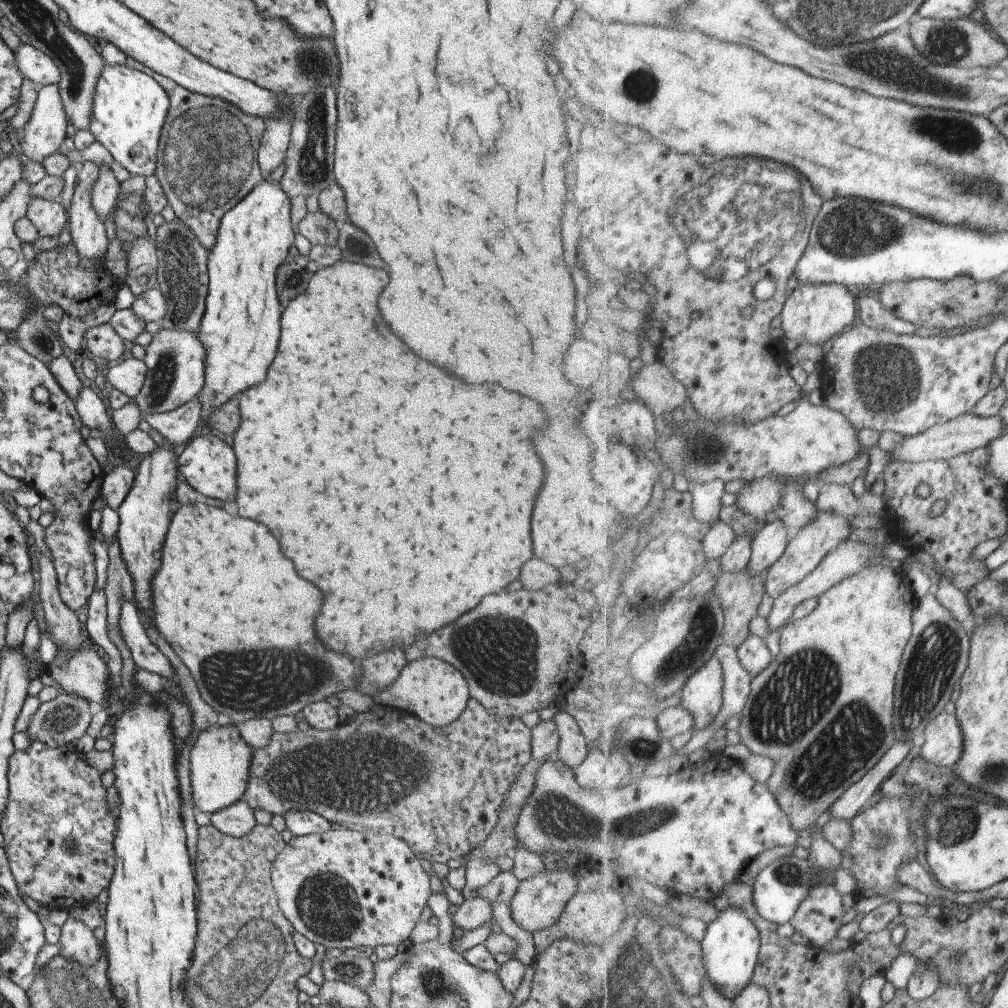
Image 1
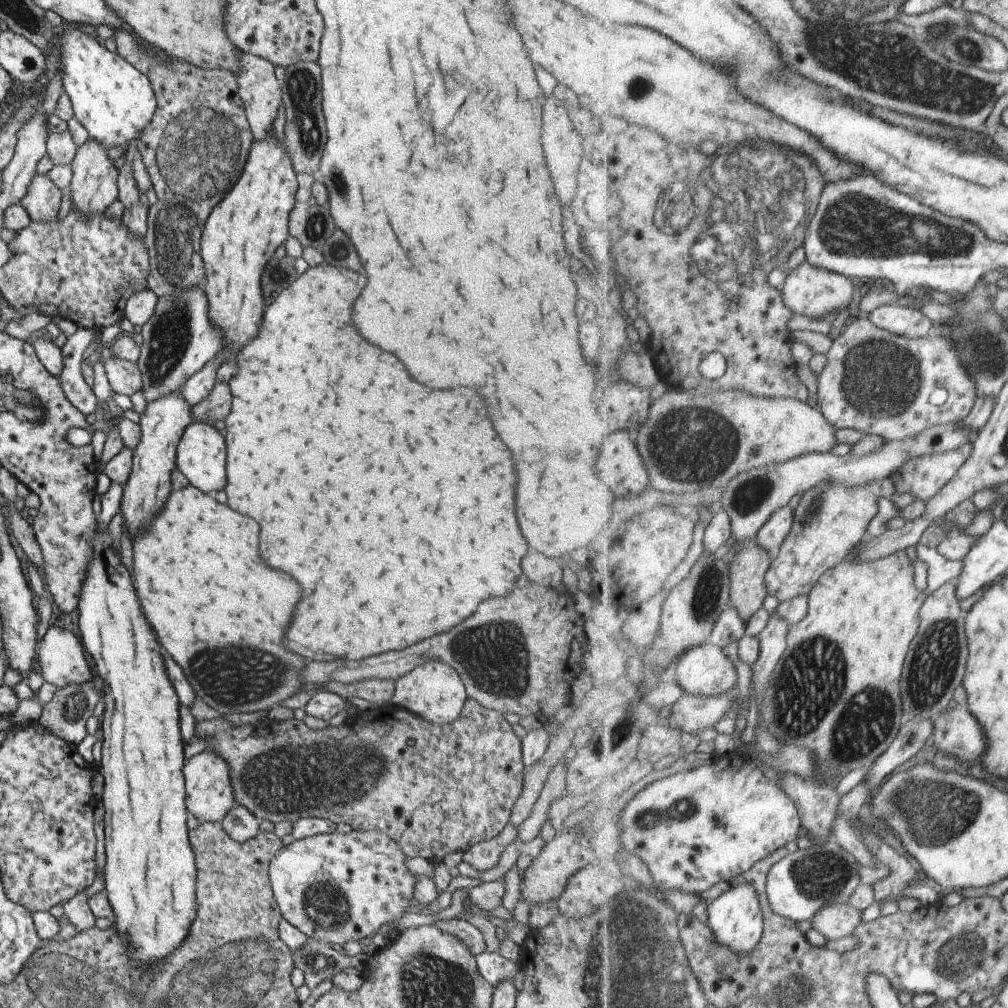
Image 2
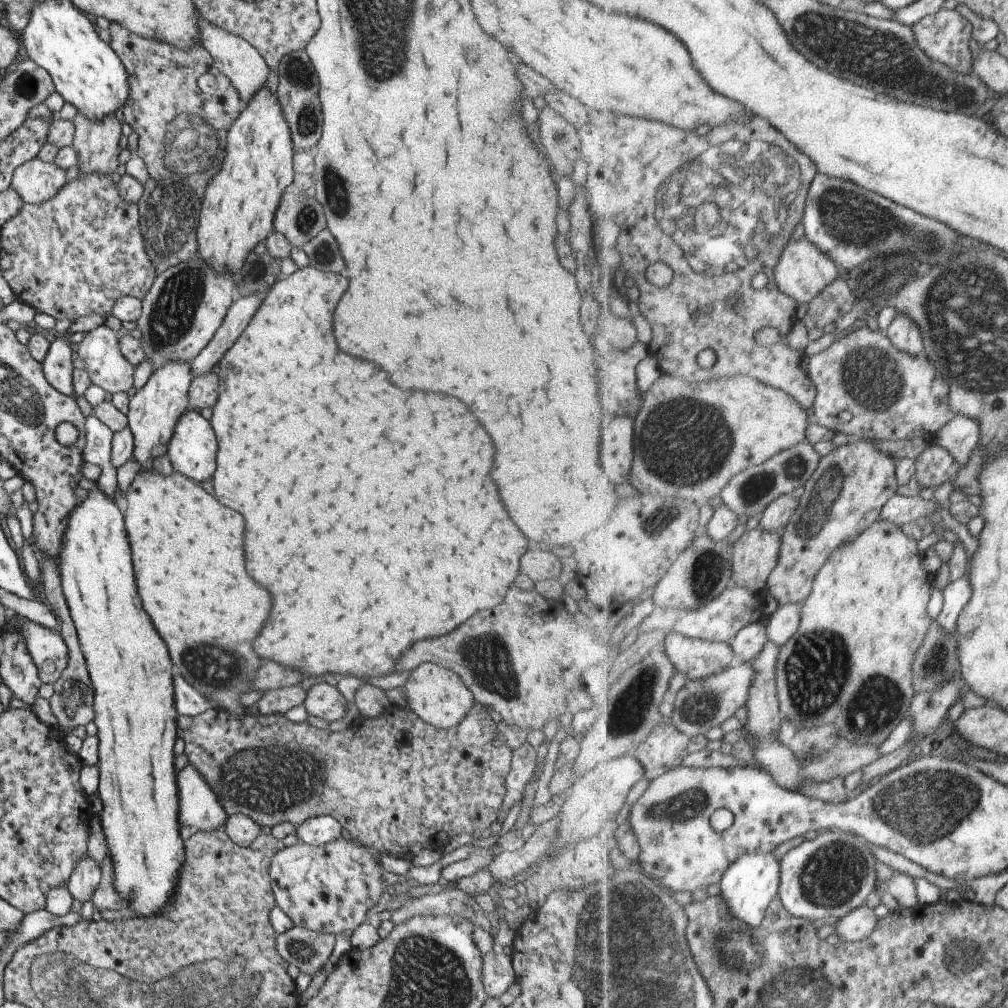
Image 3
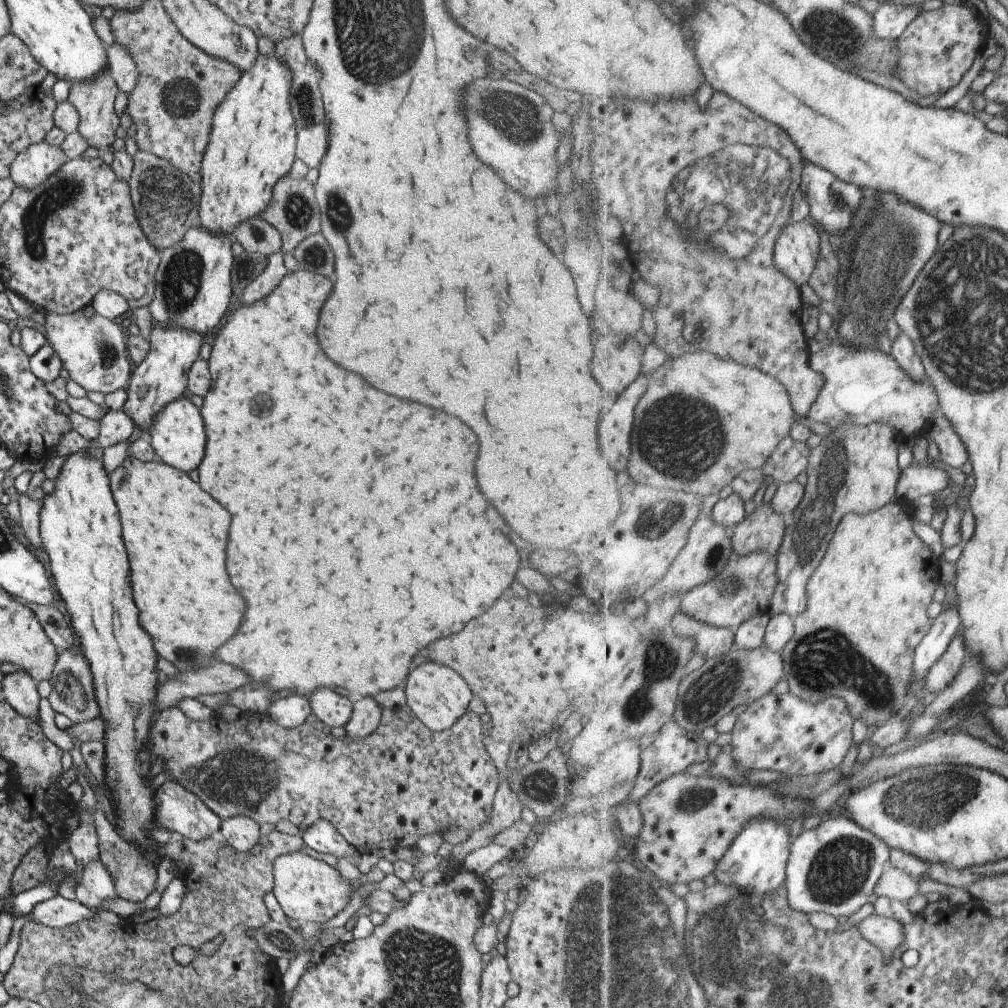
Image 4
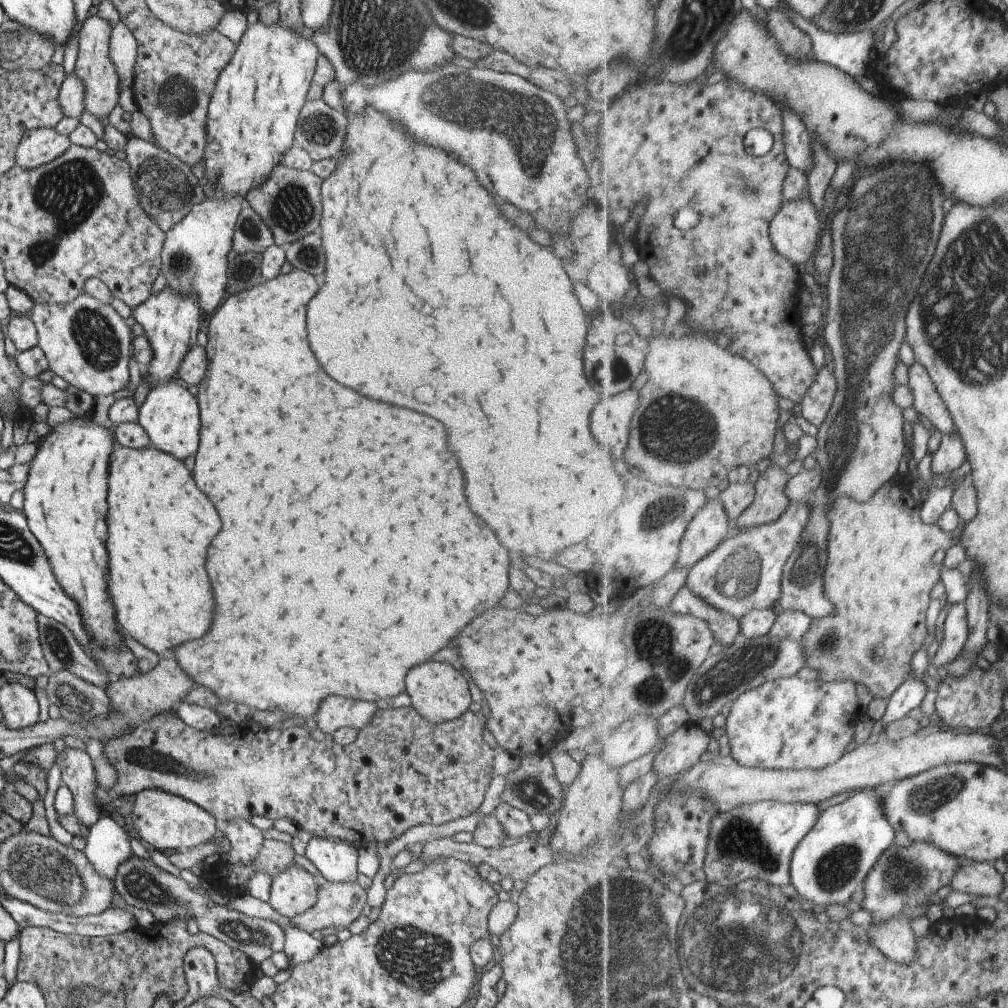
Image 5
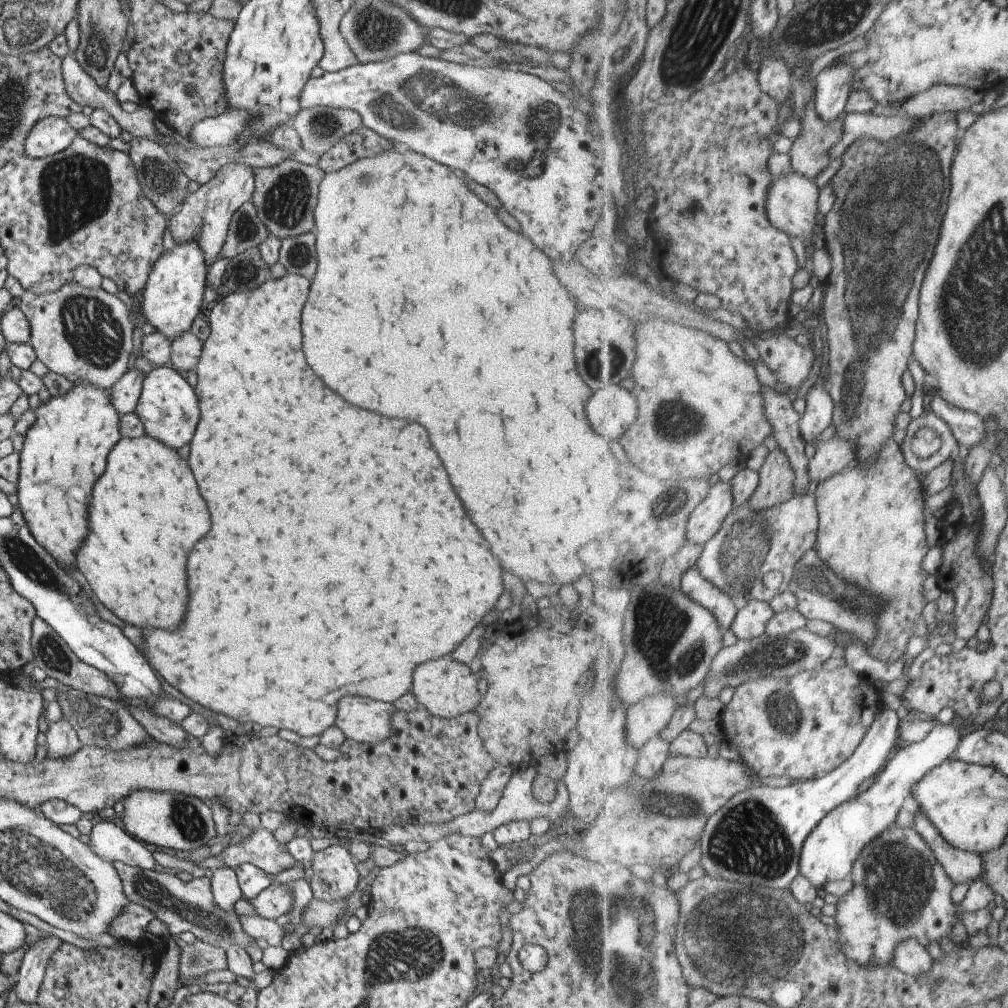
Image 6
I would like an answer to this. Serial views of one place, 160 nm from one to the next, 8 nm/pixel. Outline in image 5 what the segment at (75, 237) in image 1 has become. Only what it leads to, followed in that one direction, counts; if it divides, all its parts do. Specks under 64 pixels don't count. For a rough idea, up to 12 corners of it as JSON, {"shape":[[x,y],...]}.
{"shape":[[92,10],[77,33],[72,73],[84,110],[115,108],[118,76],[108,57],[111,29]]}

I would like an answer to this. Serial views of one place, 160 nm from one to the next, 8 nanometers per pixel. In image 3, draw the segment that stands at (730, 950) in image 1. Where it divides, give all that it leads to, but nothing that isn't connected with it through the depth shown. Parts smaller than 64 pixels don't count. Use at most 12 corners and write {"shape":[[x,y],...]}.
{"shape":[[747,853],[720,894],[735,918],[763,926],[780,891],[780,860]]}

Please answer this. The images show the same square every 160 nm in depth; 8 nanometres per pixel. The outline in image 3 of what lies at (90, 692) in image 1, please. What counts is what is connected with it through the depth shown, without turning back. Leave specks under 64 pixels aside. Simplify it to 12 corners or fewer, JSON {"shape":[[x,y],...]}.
{"shape":[[57,628],[16,629],[40,682],[54,683],[68,652]]}

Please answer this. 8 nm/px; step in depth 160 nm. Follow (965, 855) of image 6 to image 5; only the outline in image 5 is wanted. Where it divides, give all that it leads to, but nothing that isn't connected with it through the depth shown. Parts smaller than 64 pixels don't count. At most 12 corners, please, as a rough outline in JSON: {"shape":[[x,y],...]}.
{"shape":[[964,860],[951,886],[998,897],[1005,878],[989,861]]}

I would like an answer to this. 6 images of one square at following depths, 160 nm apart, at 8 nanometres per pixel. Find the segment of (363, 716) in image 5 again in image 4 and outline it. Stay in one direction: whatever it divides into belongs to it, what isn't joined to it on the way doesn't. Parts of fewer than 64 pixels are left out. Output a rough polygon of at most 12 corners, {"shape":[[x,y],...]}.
{"shape":[[317,687],[307,696],[318,724],[345,726],[351,700],[329,687]]}

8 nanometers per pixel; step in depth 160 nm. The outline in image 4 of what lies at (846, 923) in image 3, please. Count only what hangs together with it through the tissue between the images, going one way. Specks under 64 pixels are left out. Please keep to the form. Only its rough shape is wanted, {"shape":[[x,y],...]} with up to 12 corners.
{"shape":[[871,914],[857,928],[887,956],[903,942],[903,923]]}

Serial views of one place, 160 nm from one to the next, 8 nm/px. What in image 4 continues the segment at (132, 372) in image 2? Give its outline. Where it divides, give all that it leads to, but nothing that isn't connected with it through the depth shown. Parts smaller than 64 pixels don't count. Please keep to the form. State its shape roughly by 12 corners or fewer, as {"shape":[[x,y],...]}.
{"shape":[[44,313],[44,337],[86,391],[128,385],[125,330]]}

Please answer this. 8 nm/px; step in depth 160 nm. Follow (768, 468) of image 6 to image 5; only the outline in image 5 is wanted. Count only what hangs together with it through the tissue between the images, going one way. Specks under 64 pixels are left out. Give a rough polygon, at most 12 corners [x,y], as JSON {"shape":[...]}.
{"shape":[[773,465],[759,476],[741,531],[778,521],[791,503],[789,475]]}

